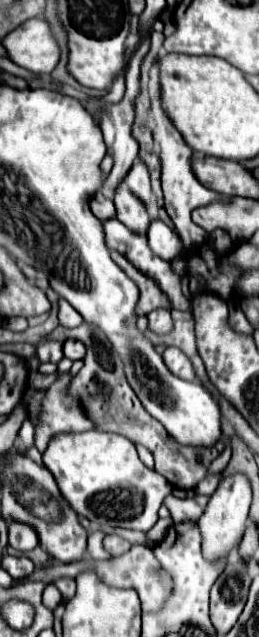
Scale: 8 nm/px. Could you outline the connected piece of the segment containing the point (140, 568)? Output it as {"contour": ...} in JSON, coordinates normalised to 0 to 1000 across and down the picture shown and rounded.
{"contour":[[[514,857],[490,870],[452,873],[452,876],[421,876],[421,879],[320,876],[320,879],[282,882],[282,885],[189,885],[189,889],[166,889],[166,892],[135,895],[120,904],[89,907],[81,914],[158,911],[166,917],[205,917],[220,907],[243,907],[243,904],[290,907],[313,898],[367,898],[398,917],[436,920],[436,923],[514,923],[537,932],[544,958],[552,961],[622,958],[629,954],[629,945],[645,942],[645,932],[660,932],[660,904],[614,889],[591,863],[568,860],[568,857]]]}

